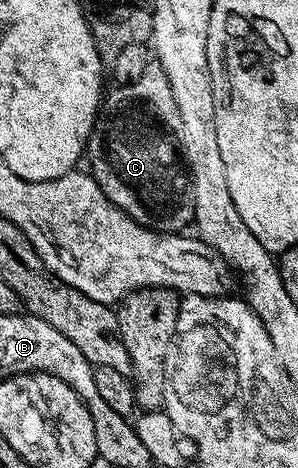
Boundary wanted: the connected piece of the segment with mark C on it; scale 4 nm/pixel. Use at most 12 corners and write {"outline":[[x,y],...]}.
{"outline":[[129,83],[106,94],[89,172],[137,224],[195,220],[183,141]]}

